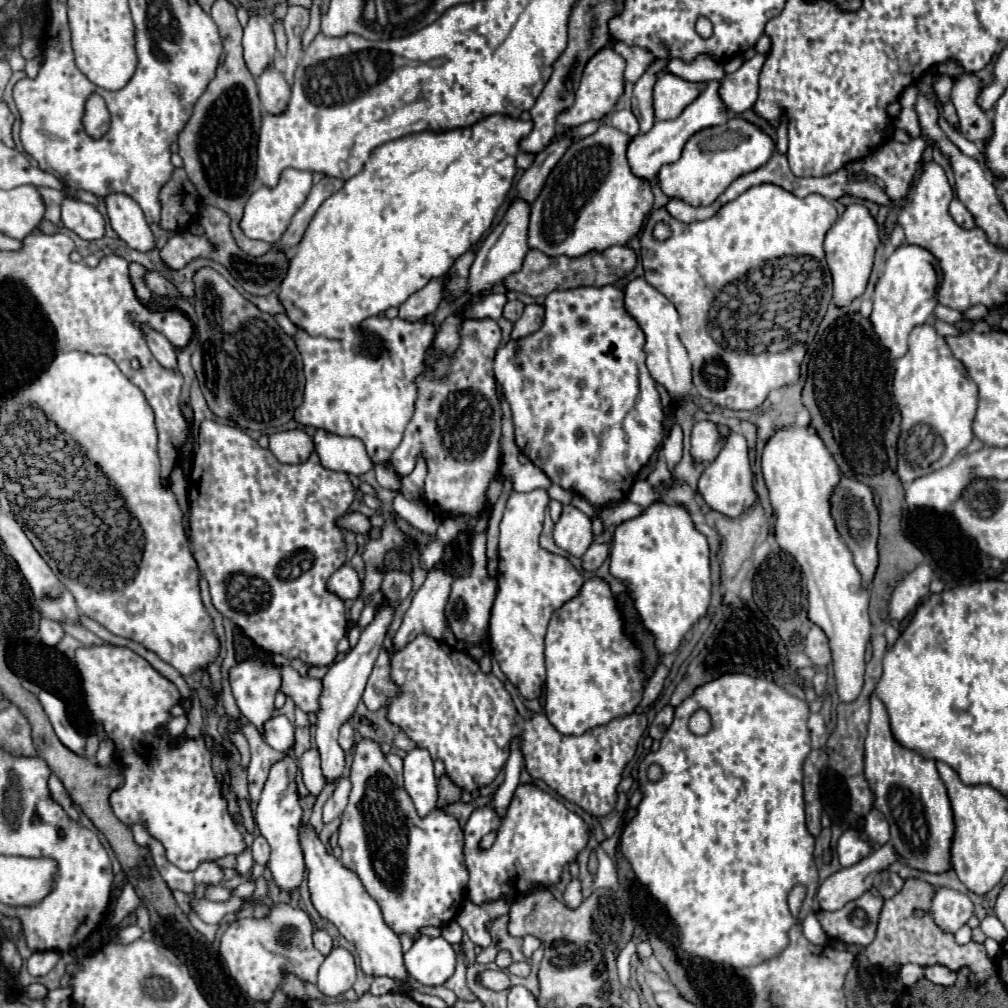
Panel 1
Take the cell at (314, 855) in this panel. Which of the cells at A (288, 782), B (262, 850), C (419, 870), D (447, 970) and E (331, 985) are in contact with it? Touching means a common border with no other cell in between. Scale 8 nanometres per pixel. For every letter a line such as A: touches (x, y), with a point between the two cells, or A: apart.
A: touches (301, 850)
B: apart
C: touches (369, 895)
D: touches (404, 967)
E: touches (357, 964)

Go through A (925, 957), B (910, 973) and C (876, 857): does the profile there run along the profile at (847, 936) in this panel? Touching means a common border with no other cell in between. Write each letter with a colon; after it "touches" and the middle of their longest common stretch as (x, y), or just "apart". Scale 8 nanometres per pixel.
A: touches (876, 927)
B: apart
C: touches (846, 903)

